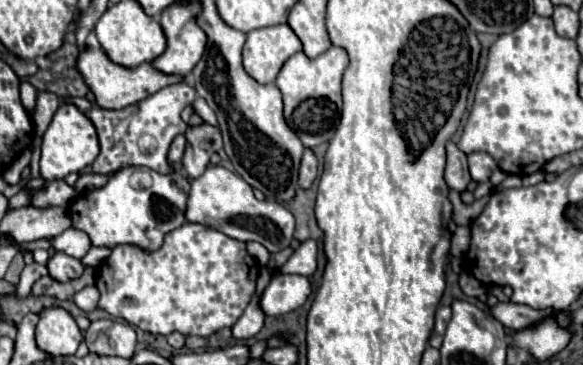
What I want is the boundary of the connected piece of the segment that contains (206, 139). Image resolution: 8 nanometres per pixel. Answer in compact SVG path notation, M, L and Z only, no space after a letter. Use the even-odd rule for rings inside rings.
M202 123L202 125L192 125L186 129L186 153L184 153L184 173L192 179L200 177L204 169L208 167L208 161L212 153L216 153L222 147L222 135L220 129Z

